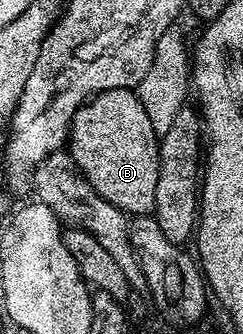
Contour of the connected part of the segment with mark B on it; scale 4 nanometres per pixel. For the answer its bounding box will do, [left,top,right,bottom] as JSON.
[67,88,159,217]

